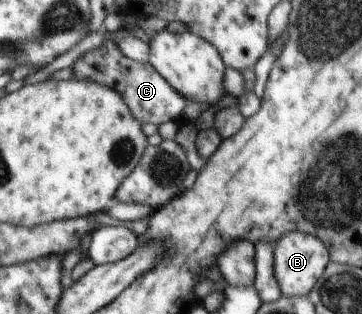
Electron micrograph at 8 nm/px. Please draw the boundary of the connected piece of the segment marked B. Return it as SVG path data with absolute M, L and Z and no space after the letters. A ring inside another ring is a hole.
M300 231L286 233L273 245L273 273L283 296L307 297L329 263L327 247L312 234Z

